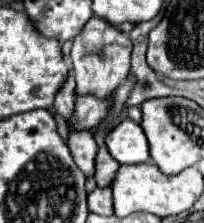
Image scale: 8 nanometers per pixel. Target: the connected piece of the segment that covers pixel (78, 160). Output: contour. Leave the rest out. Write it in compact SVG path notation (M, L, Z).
M69 128L69 150L71 156L75 160L75 164L83 170L85 176L93 176L95 174L95 154L97 154L97 144L95 138L91 134L91 130L81 130L75 132Z

